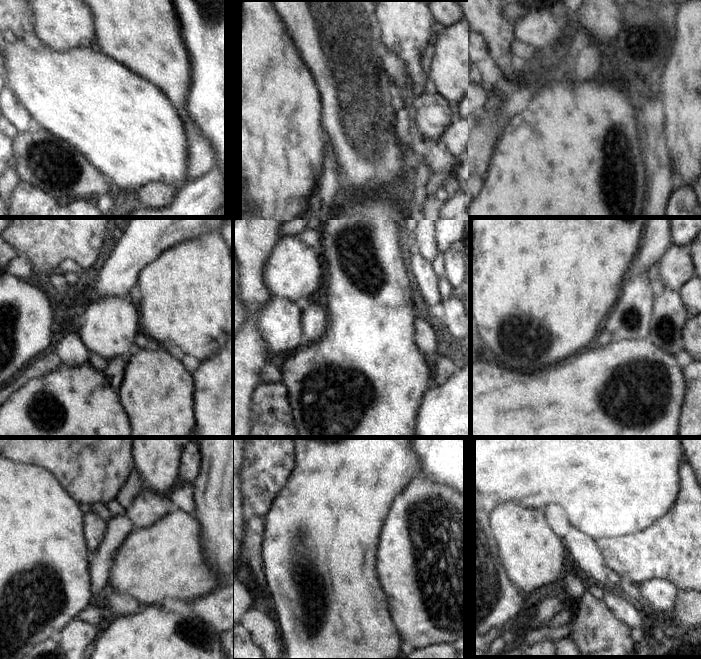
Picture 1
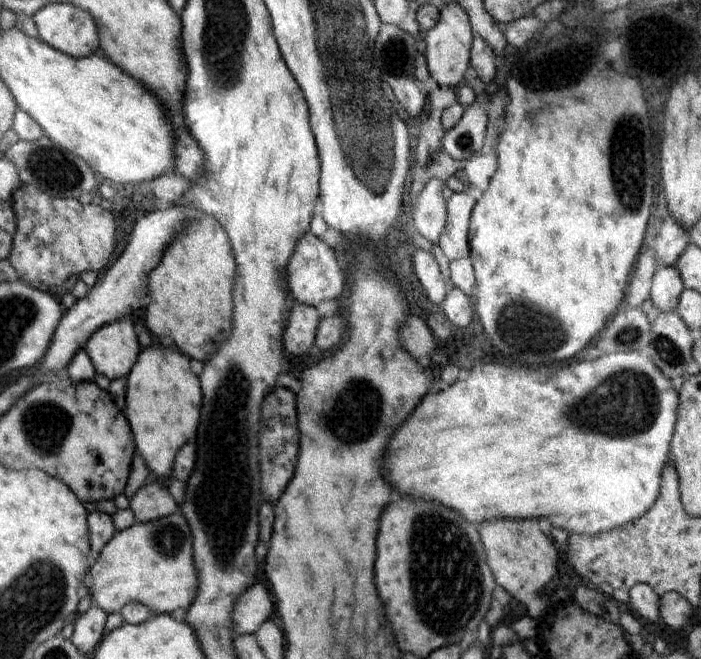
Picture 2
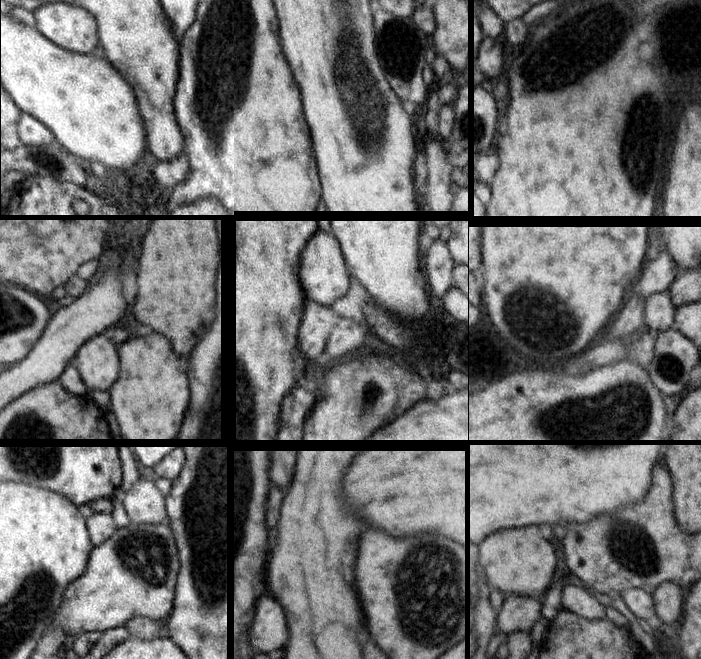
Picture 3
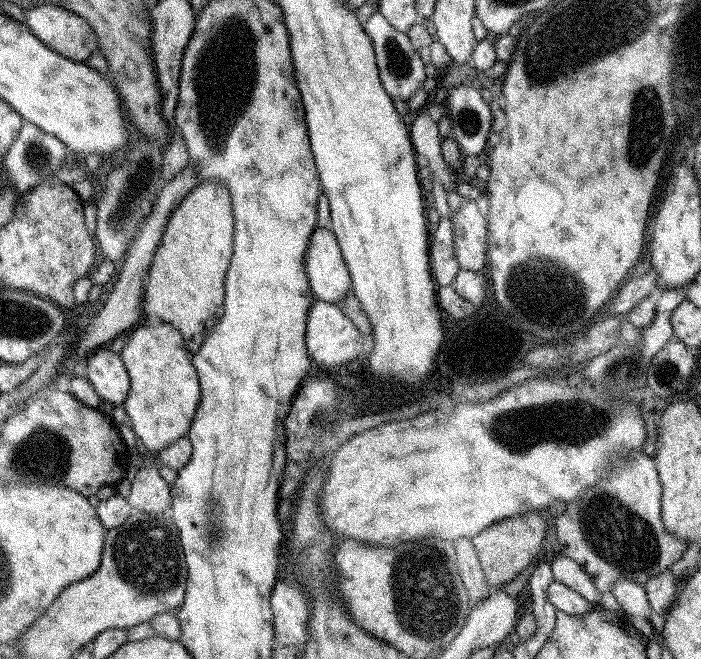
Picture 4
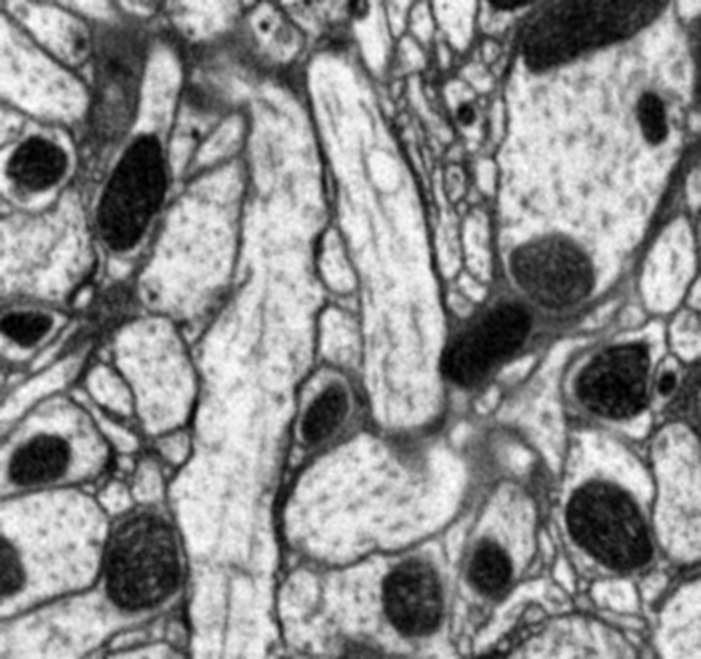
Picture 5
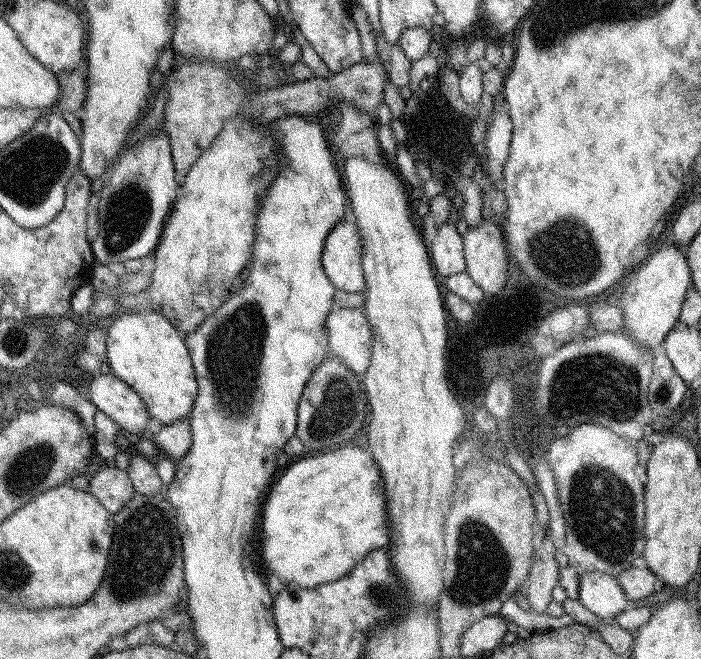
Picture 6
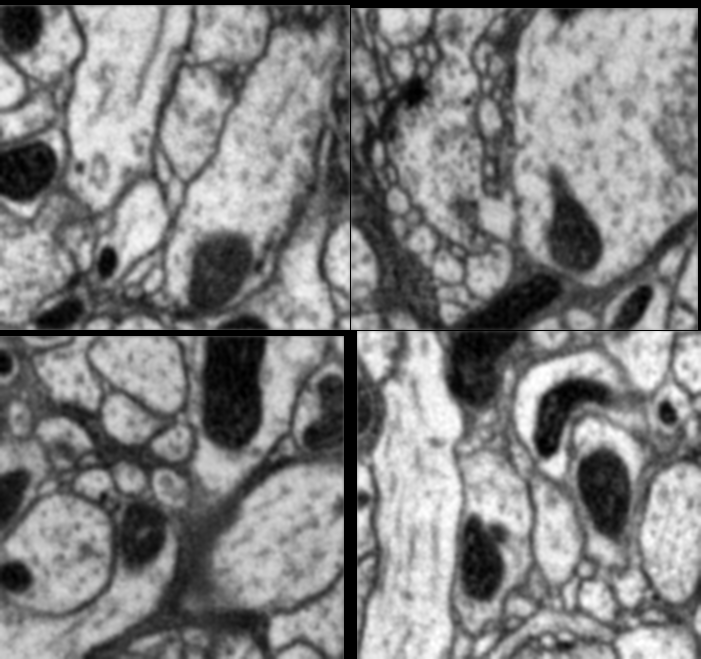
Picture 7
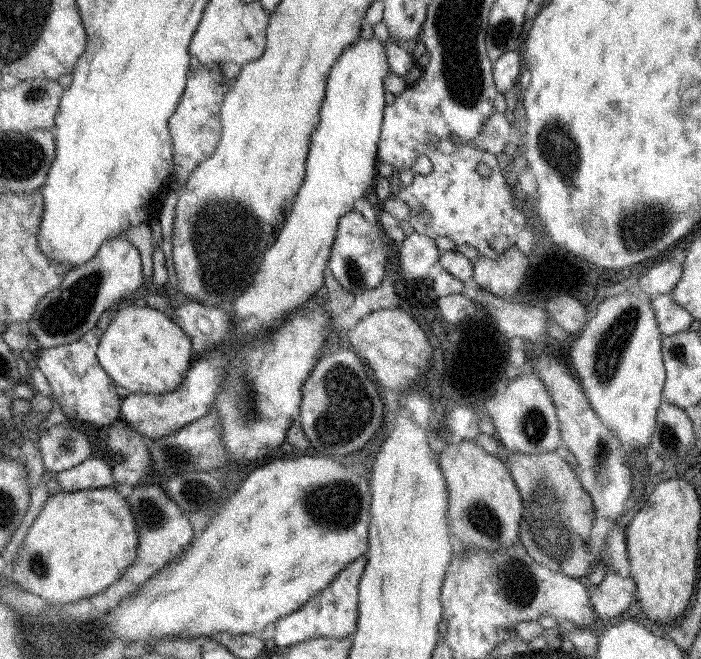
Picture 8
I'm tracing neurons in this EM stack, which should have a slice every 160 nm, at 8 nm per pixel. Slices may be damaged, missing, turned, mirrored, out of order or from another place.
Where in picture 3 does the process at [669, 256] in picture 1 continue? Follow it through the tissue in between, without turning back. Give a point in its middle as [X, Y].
[661, 312]

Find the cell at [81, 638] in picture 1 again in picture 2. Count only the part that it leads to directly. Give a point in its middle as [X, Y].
[90, 629]

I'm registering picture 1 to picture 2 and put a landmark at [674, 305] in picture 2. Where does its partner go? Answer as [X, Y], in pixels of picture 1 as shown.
[679, 300]

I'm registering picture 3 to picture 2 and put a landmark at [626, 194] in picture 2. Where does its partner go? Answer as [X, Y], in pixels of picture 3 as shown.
[632, 190]

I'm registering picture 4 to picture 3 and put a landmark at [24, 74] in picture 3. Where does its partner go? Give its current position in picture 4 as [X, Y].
[23, 79]

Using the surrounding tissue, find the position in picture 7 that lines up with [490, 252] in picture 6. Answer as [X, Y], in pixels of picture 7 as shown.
[486, 259]

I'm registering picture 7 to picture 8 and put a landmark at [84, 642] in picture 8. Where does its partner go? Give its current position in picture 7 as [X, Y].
[77, 648]

